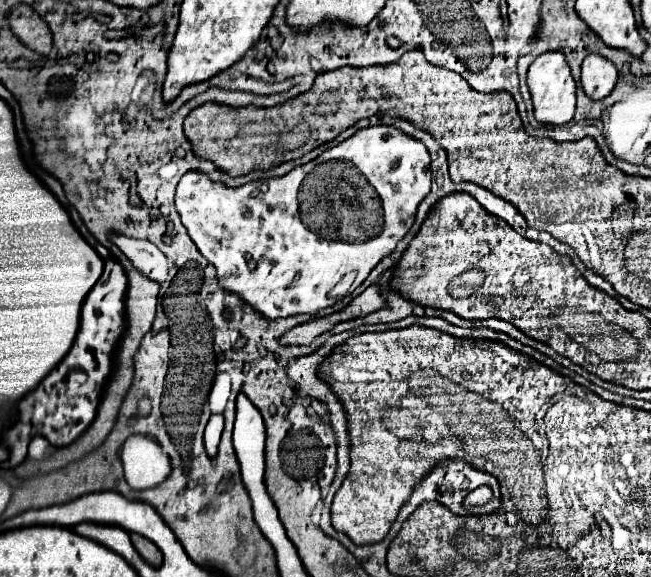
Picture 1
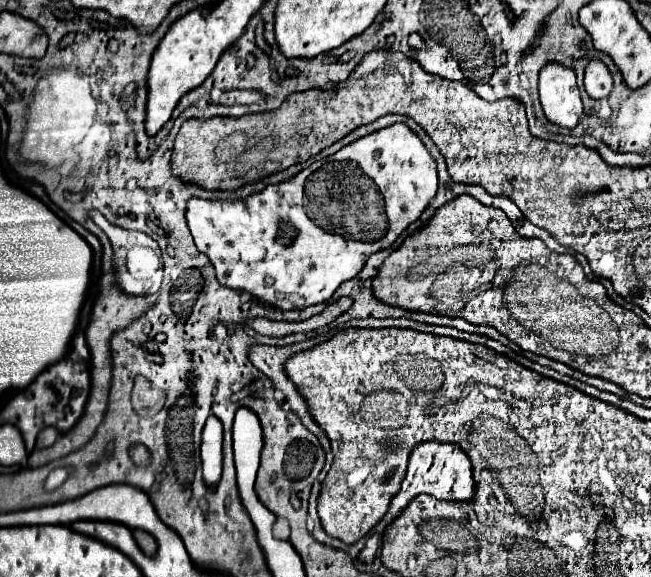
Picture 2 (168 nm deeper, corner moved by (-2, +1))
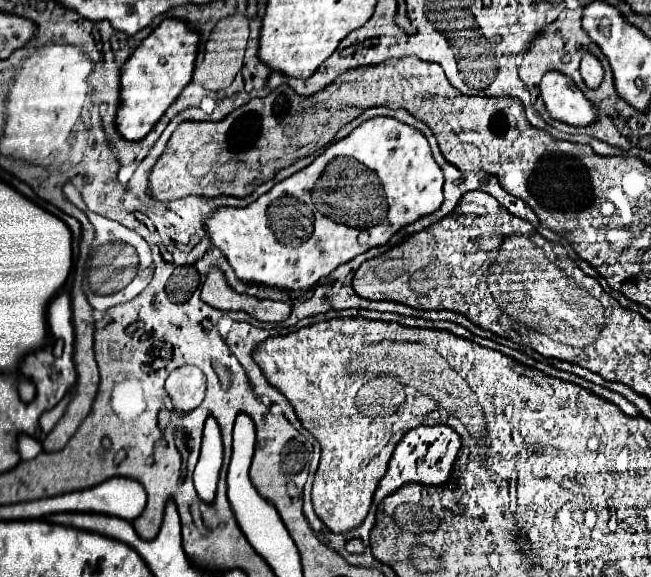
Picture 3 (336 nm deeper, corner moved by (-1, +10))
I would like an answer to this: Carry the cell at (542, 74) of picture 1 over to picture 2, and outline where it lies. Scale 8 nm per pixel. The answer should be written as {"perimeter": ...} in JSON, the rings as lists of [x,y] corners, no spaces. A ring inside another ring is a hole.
{"perimeter":[[[557,62],[545,64],[539,72],[539,100],[545,118],[563,128],[575,128],[583,114],[575,74]]]}

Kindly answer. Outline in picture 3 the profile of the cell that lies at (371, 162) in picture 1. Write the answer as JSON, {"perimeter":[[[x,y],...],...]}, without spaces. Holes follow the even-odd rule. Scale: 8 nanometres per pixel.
{"perimeter":[[[374,117],[344,139],[328,145],[308,167],[276,183],[248,207],[222,207],[214,211],[206,219],[206,231],[212,243],[228,257],[238,279],[278,289],[308,289],[338,265],[352,261],[372,247],[384,245],[402,227],[438,211],[444,201],[442,185],[442,169],[434,161],[426,137],[396,119]]]}

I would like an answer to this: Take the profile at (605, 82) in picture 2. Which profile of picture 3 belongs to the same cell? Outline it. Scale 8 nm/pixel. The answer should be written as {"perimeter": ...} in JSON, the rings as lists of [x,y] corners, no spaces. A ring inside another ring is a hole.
{"perimeter":[[[586,53],[586,55],[582,57],[580,75],[582,75],[582,79],[584,79],[584,83],[586,83],[588,89],[596,89],[596,87],[602,83],[604,71],[602,71],[600,61],[598,61],[592,53]]]}

